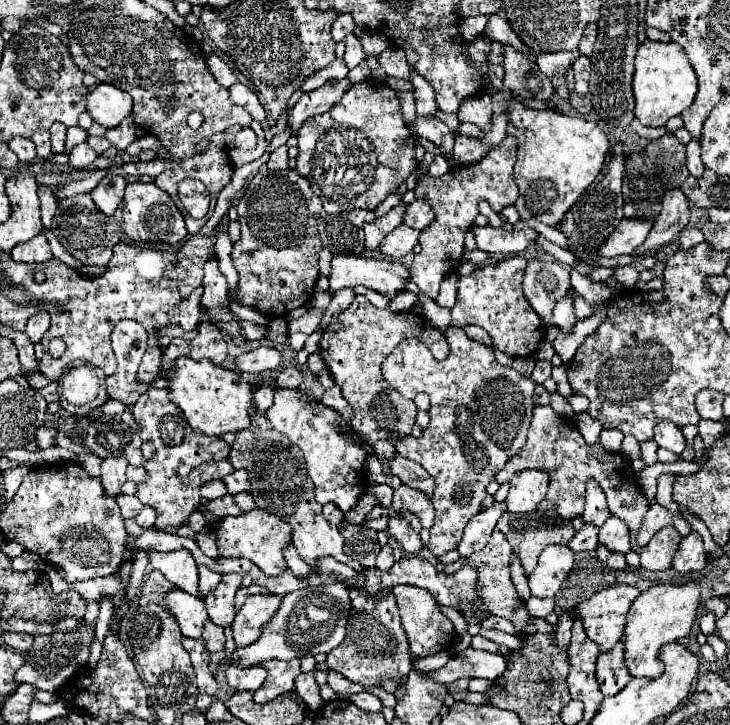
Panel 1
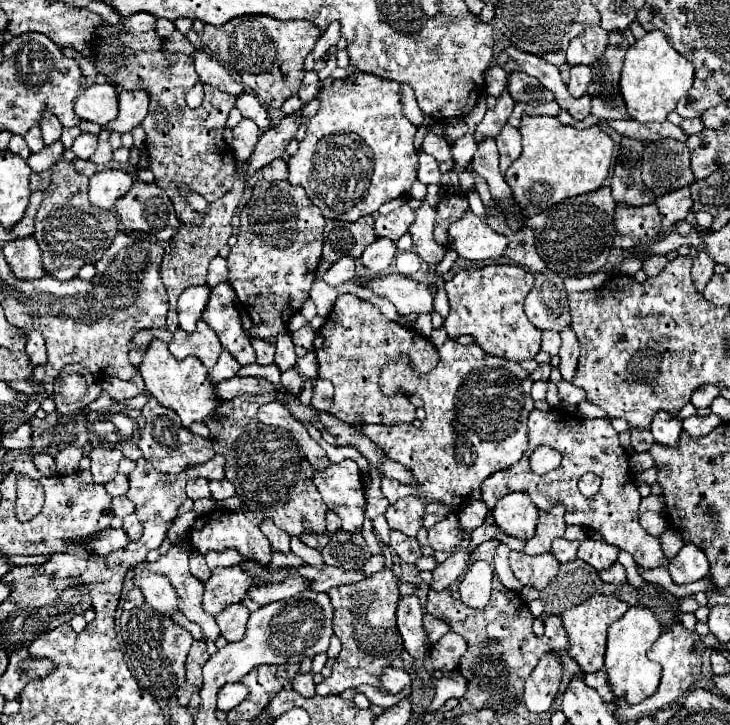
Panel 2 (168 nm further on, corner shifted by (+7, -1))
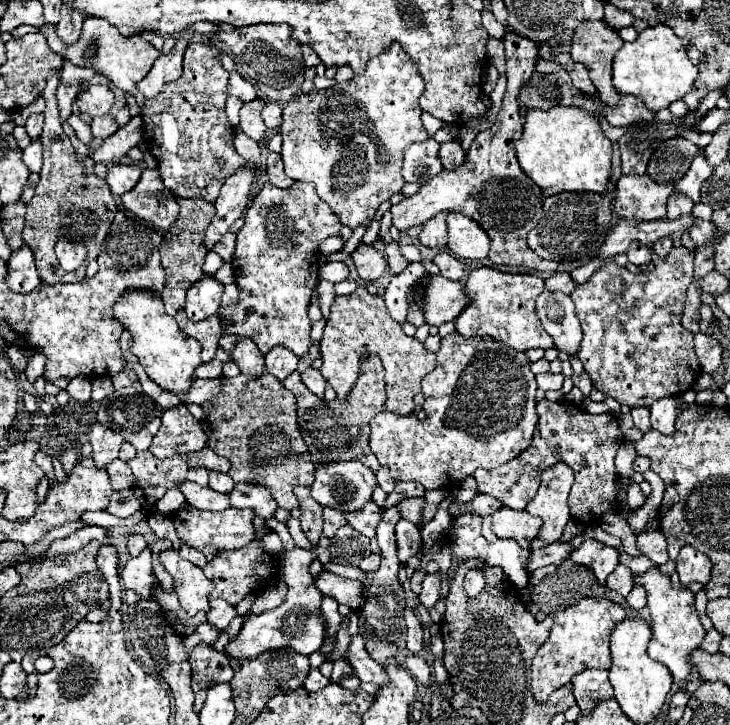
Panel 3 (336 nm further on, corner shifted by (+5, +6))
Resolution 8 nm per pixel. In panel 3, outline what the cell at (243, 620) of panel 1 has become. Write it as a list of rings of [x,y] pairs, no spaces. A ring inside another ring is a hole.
[[[210,599],[210,611],[208,611],[210,625],[224,631],[234,617],[236,617],[236,609],[230,603],[226,603],[222,599]]]

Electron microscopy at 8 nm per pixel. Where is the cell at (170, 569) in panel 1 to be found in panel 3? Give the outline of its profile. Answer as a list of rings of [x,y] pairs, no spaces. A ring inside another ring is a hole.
[[[174,549],[160,551],[158,561],[172,575],[174,591],[186,613],[196,615],[198,611],[208,611],[208,595],[214,589],[214,583],[206,579],[202,569],[182,559]]]

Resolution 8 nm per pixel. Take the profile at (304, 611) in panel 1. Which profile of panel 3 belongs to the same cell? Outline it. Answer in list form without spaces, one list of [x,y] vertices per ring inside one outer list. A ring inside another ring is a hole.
[[[298,547],[292,551],[284,551],[282,571],[280,571],[280,577],[288,585],[284,603],[260,615],[246,613],[238,637],[234,637],[224,647],[224,655],[228,659],[254,659],[266,651],[276,651],[276,649],[286,649],[286,647],[290,647],[292,651],[298,651],[300,655],[310,655],[322,647],[326,627],[320,619],[320,603],[324,595],[314,587],[312,575],[302,571],[302,561],[312,561],[312,559],[316,559],[314,551],[306,551]],[[284,561],[286,561],[286,567],[284,567]]]

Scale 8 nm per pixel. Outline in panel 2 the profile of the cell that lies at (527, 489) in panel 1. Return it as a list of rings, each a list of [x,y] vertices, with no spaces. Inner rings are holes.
[[[506,494],[492,510],[492,516],[506,536],[520,540],[532,538],[538,524],[538,508],[528,494]]]

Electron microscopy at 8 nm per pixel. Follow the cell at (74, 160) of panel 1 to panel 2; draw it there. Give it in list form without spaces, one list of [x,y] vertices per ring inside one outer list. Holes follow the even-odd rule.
[[[82,132],[82,134],[80,134],[76,140],[74,140],[72,150],[78,154],[78,158],[88,160],[88,158],[92,156],[92,152],[96,150],[96,142],[98,142],[98,136],[96,136],[96,134]]]

